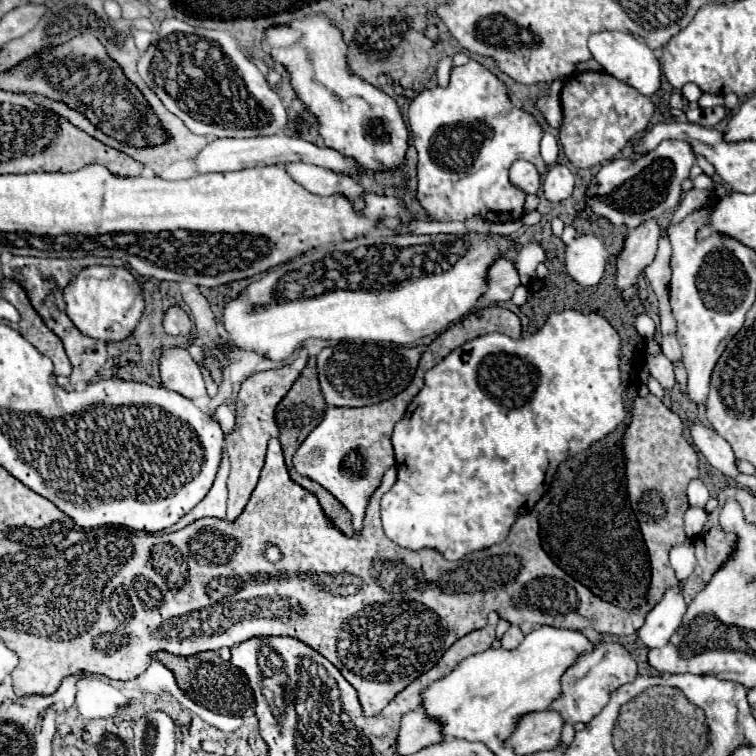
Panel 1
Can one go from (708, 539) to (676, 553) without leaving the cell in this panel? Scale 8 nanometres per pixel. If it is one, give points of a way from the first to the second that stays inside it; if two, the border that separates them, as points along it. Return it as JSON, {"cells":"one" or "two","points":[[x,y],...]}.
{"cells":"two","points":[[679,582],[686,580],[693,573],[696,564],[692,539]]}

